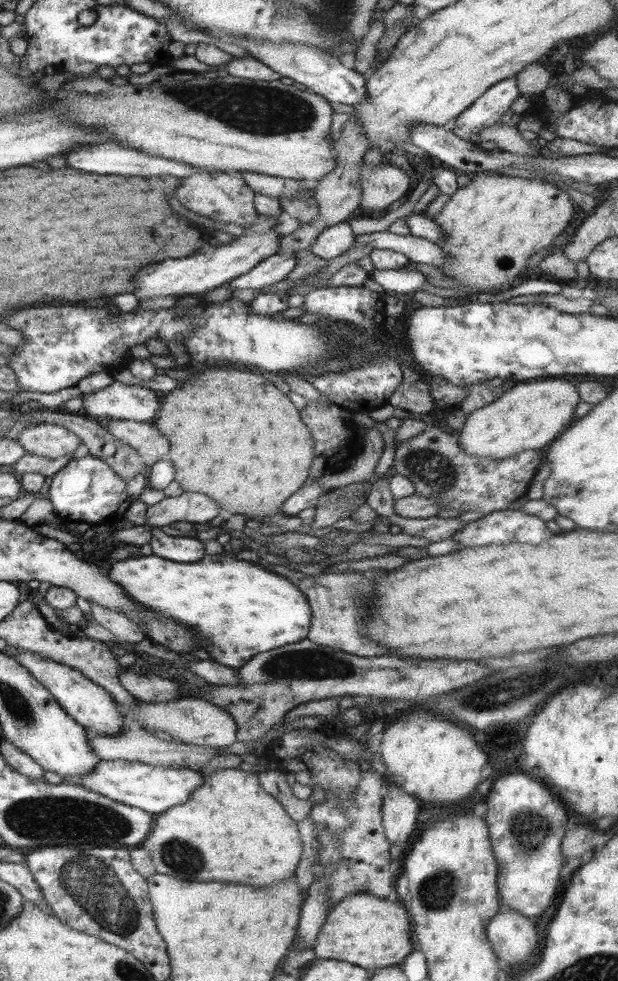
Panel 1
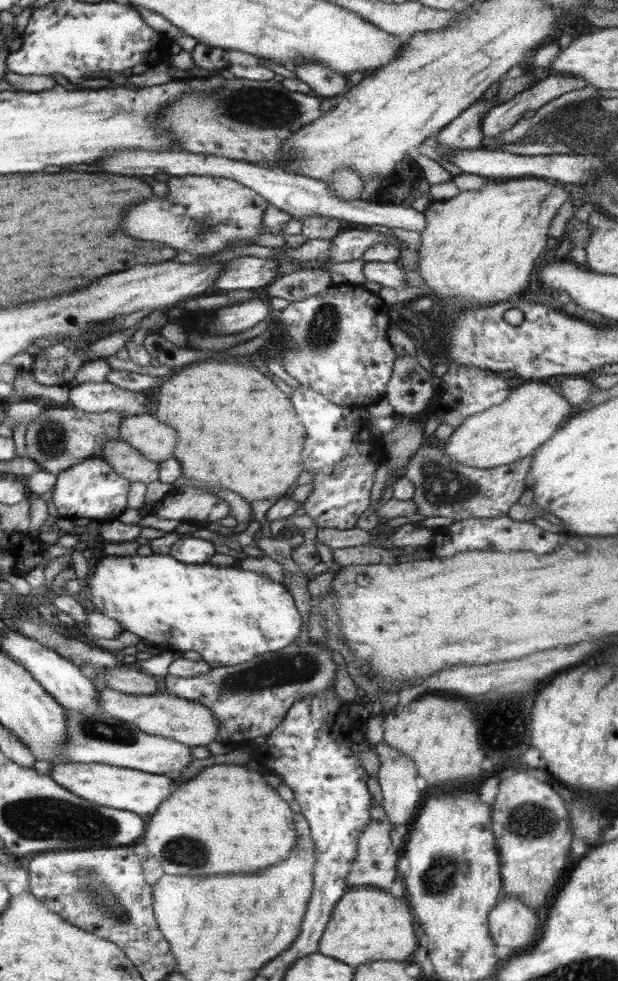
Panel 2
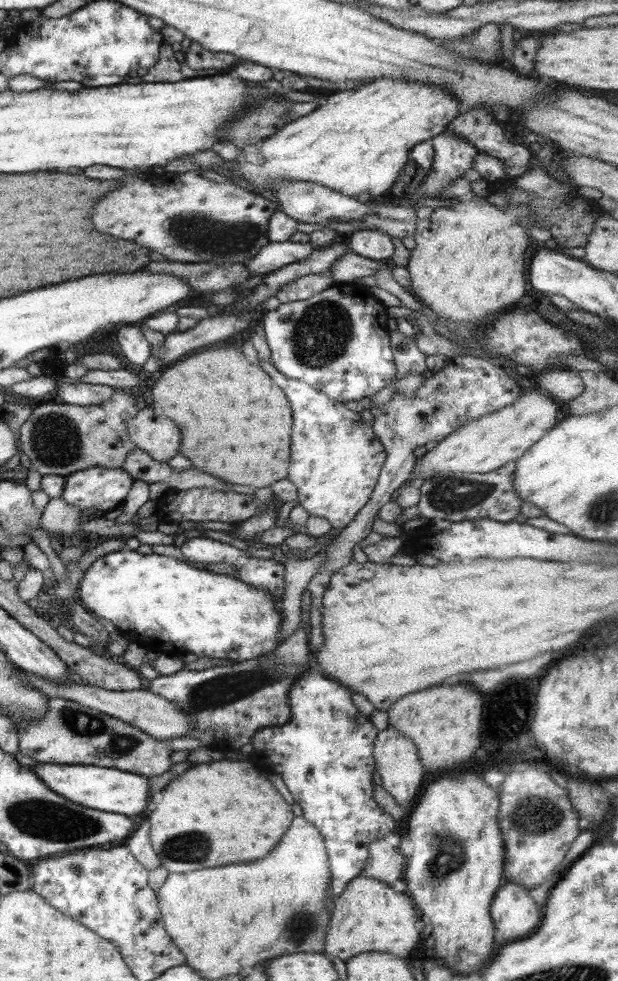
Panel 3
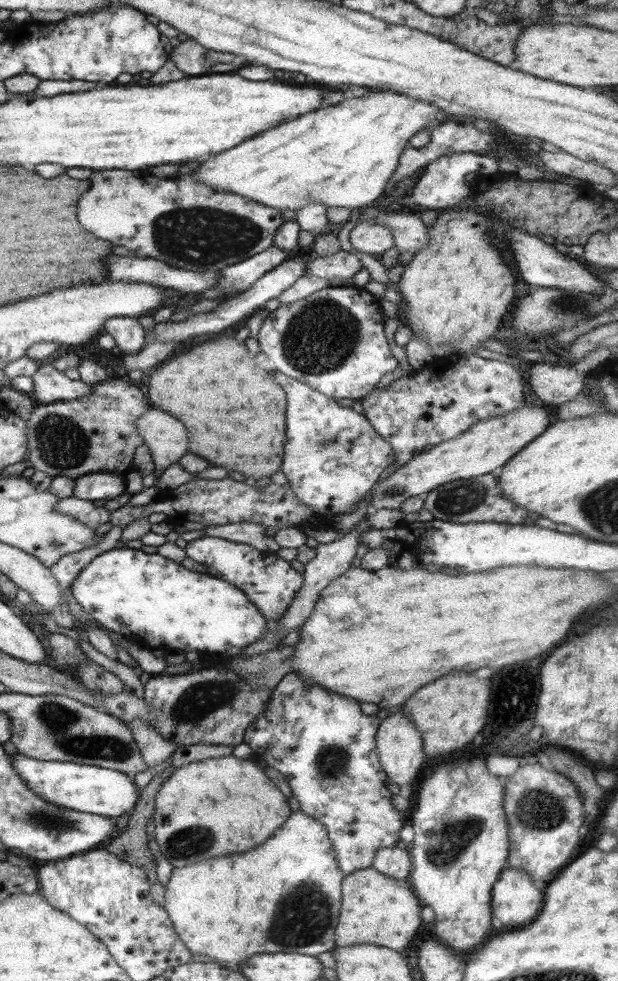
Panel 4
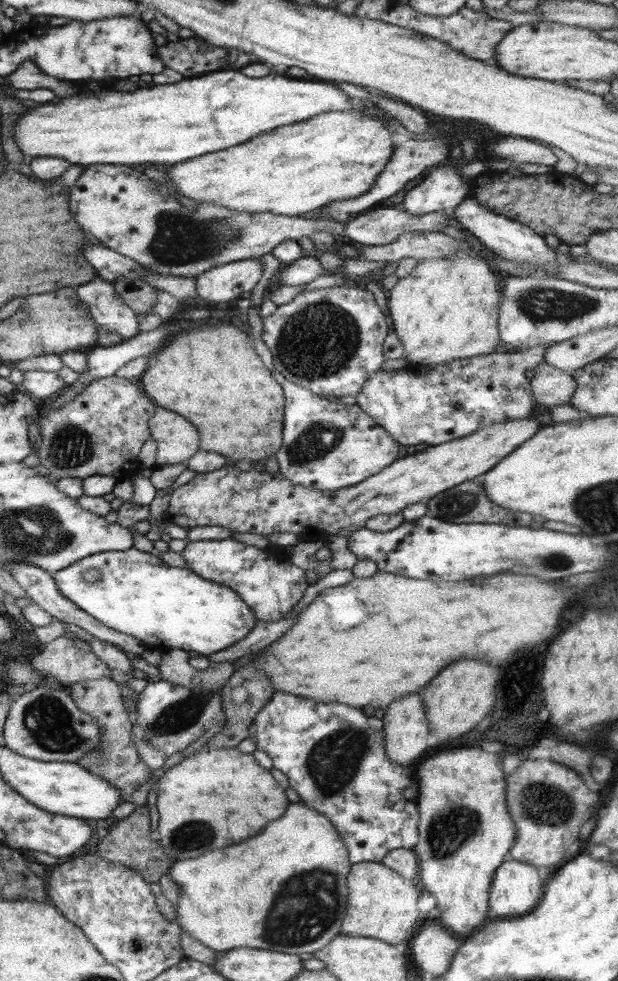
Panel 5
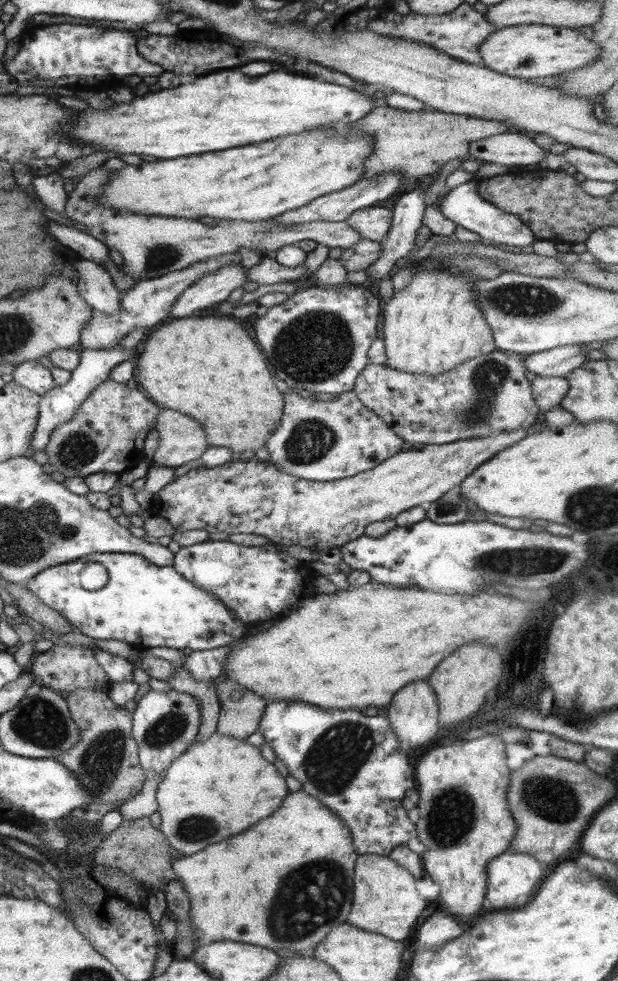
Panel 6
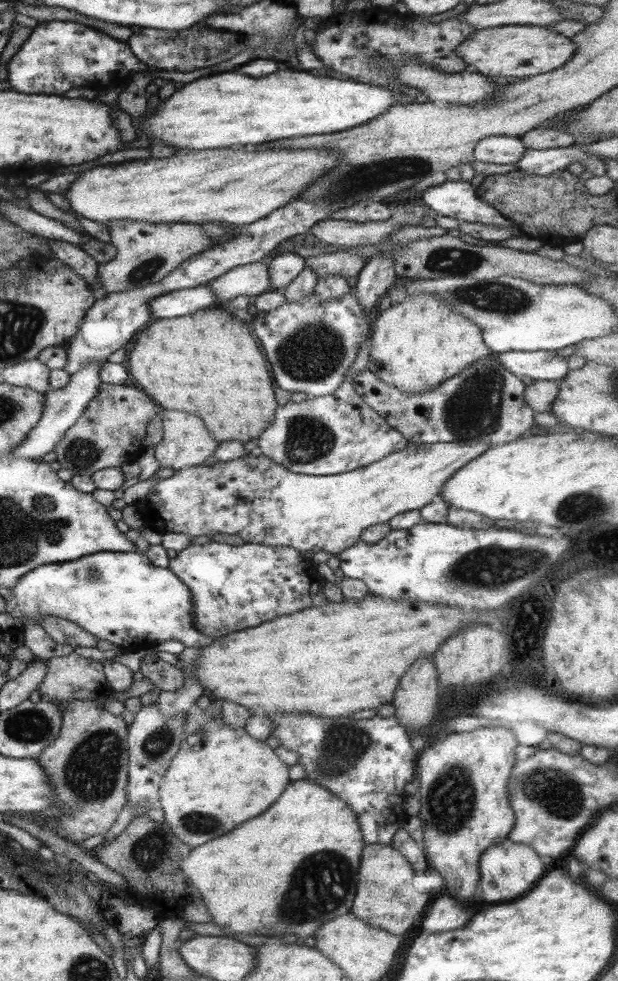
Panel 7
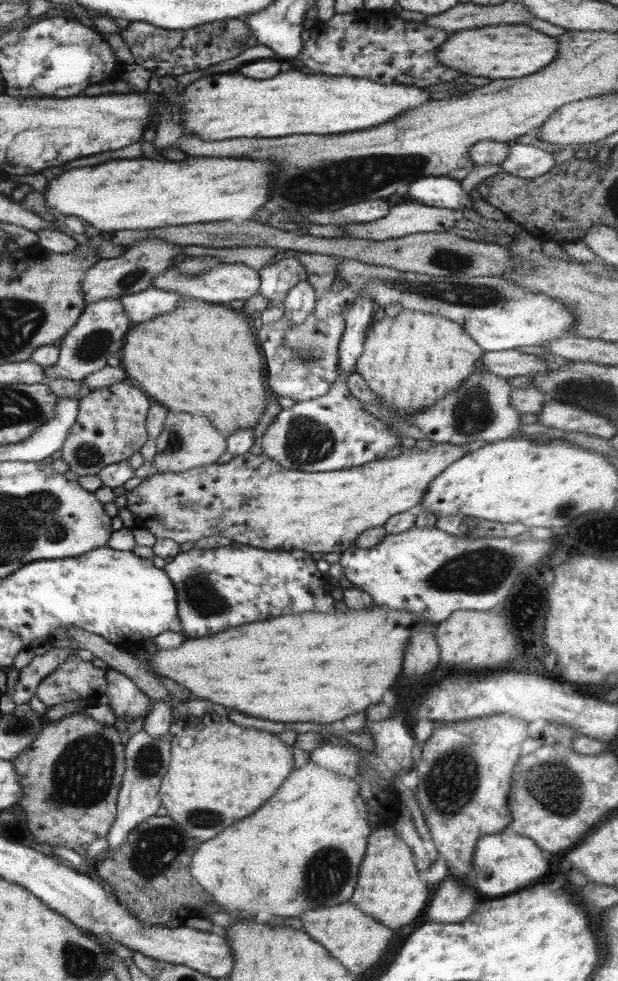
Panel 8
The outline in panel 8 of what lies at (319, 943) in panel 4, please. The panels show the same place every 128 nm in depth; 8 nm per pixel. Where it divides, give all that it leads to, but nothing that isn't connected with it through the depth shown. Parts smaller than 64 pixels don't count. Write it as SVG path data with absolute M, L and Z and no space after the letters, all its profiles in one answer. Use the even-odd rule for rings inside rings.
M308 760L288 776L264 808L220 832L220 838L216 836L204 842L204 846L200 844L192 853L190 872L198 884L214 896L214 902L222 912L230 916L240 916L242 912L268 912L284 918L300 918L306 910L348 902L371 833L368 808L363 801L354 780L324 770L316 762Z

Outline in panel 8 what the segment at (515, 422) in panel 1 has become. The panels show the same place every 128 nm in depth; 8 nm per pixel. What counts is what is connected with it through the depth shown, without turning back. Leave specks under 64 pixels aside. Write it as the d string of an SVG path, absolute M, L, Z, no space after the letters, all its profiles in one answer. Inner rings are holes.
M433 443L426 450L416 449L414 446L409 449L404 448L402 453L398 454L396 457L378 459L359 467L328 472L300 472L298 470L284 468L284 466L278 464L276 460L268 458L264 453L260 455L246 453L234 457L229 463L218 464L216 462L214 464L204 465L203 467L191 468L184 472L165 472L160 474L158 471L152 471L152 473L148 475L148 478L143 480L139 486L126 493L126 507L138 518L136 520L137 527L148 529L157 539L174 540L178 545L182 545L186 542L196 543L198 540L210 536L224 536L224 538L230 538L234 544L238 543L254 548L263 548L263 550L276 550L276 548L280 548L282 551L302 550L310 554L322 553L322 555L324 555L333 552L342 554L346 552L346 550L349 550L350 547L355 546L356 540L364 530L376 528L378 526L384 527L391 516L418 509L422 498L424 498L424 494L426 494L426 490L428 490L428 486L430 486L430 482L432 482L440 472L444 472L452 462L464 458L466 454L469 454L469 452L465 445Z

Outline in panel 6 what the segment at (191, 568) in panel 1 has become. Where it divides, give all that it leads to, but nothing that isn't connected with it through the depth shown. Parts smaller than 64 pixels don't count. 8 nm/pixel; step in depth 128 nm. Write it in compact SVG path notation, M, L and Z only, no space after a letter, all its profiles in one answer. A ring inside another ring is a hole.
M96 553L82 556L79 560L46 568L40 574L25 582L33 594L46 606L64 615L64 618L74 624L86 636L95 639L122 640L137 649L145 650L156 646L168 648L190 648L190 650L208 650L226 646L246 634L246 624L240 622L222 601L214 594L197 588L190 580L186 580L174 567L161 567L151 564L142 556L128 553ZM84 562L98 562L106 567L107 583L101 590L88 592L80 586L80 568Z

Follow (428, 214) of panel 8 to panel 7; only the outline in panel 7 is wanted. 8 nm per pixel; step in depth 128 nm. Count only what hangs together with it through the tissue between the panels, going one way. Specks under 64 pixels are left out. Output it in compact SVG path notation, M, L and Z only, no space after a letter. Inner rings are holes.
M405 204L396 211L386 222L354 222L348 220L324 219L317 222L309 232L324 244L338 244L338 246L366 246L384 242L388 235L392 235L402 225L420 225L426 213L422 204Z

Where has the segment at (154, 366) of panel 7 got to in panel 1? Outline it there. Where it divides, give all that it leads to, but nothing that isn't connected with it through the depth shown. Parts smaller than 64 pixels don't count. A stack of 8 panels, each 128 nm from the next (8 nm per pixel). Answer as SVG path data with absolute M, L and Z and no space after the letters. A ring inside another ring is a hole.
M208 368L202 374L196 372L190 374L188 380L184 380L180 384L180 388L176 388L176 392L170 392L161 395L160 412L154 420L154 424L171 444L171 460L176 470L175 480L182 486L184 492L200 492L206 494L208 498L212 498L220 508L232 512L232 514L246 514L246 516L272 516L278 513L282 508L282 504L302 488L302 484L307 484L308 474L310 474L310 466L314 460L314 439L310 436L310 430L306 428L306 424L300 420L300 412L298 408L290 402L290 398L278 390L274 384L270 384L266 378L250 374L250 372L240 372L240 370L232 370L232 368Z

